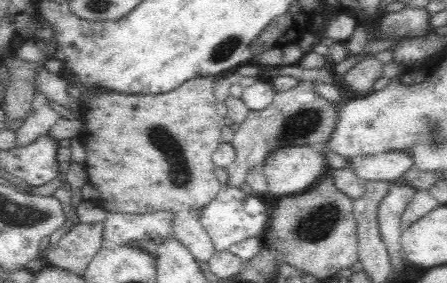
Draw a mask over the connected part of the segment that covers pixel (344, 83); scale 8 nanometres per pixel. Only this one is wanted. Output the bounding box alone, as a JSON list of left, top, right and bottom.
[338,56,383,97]

